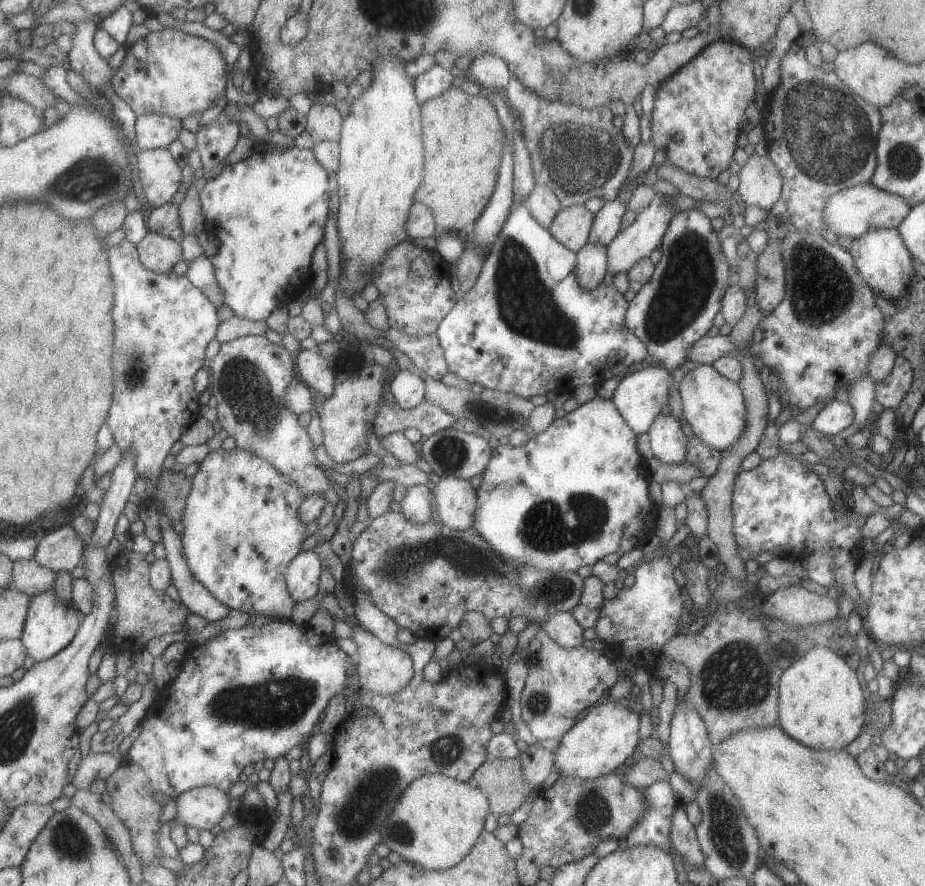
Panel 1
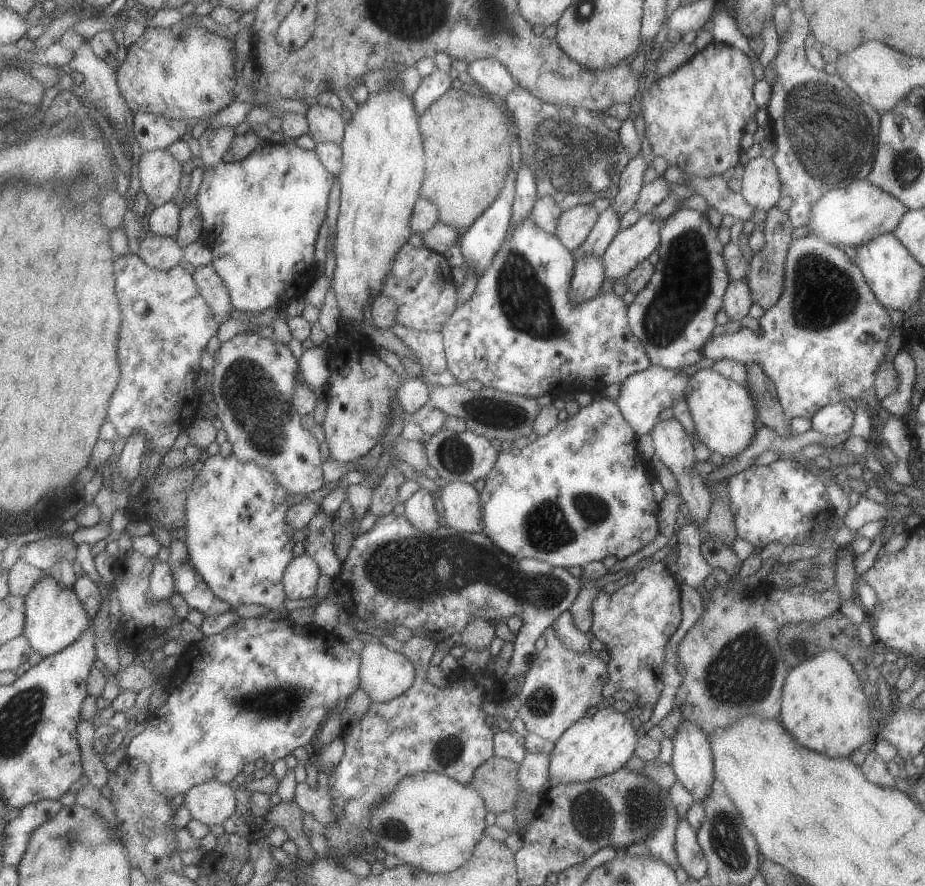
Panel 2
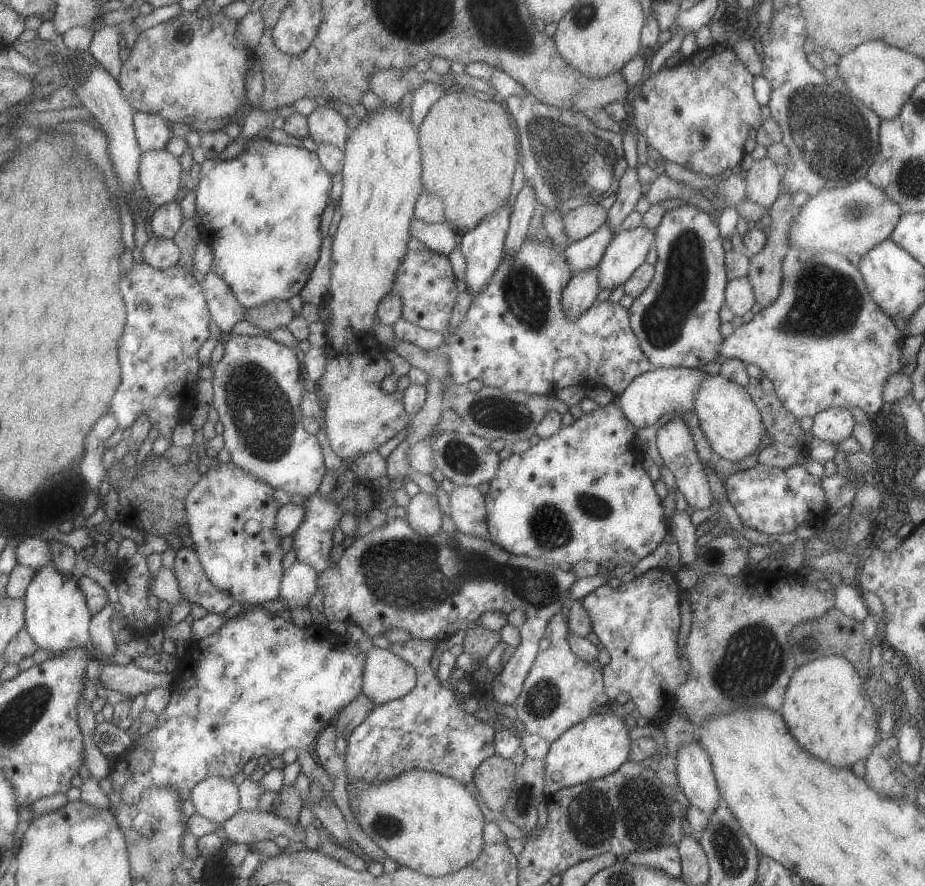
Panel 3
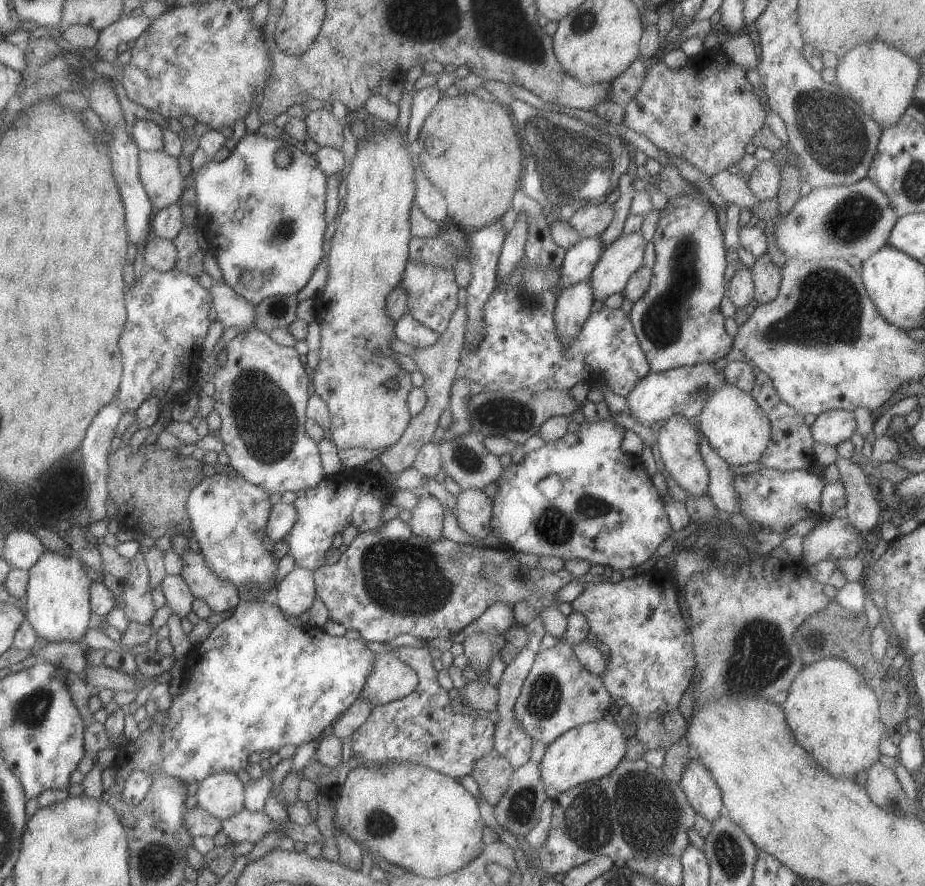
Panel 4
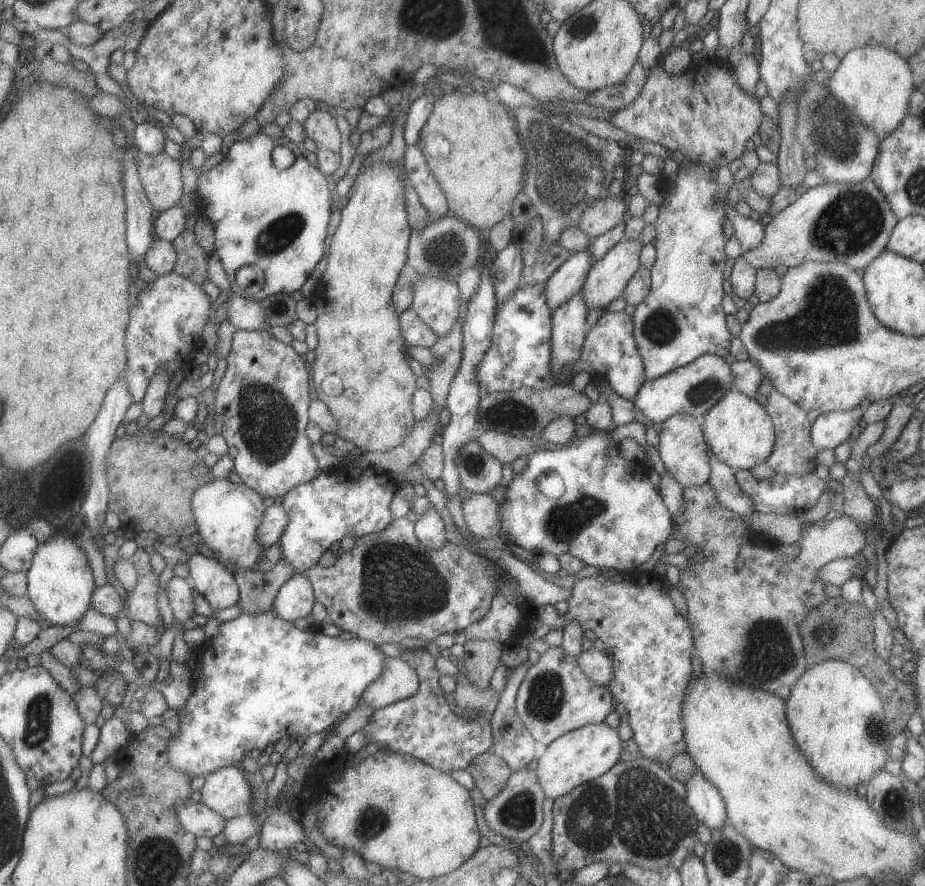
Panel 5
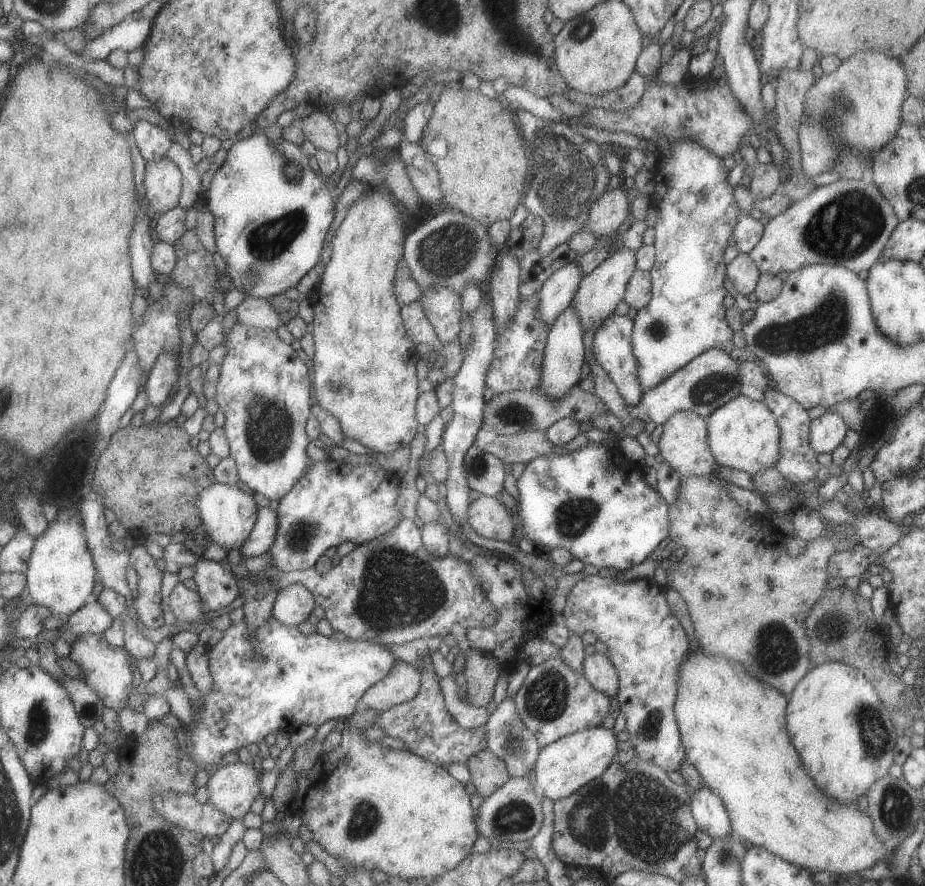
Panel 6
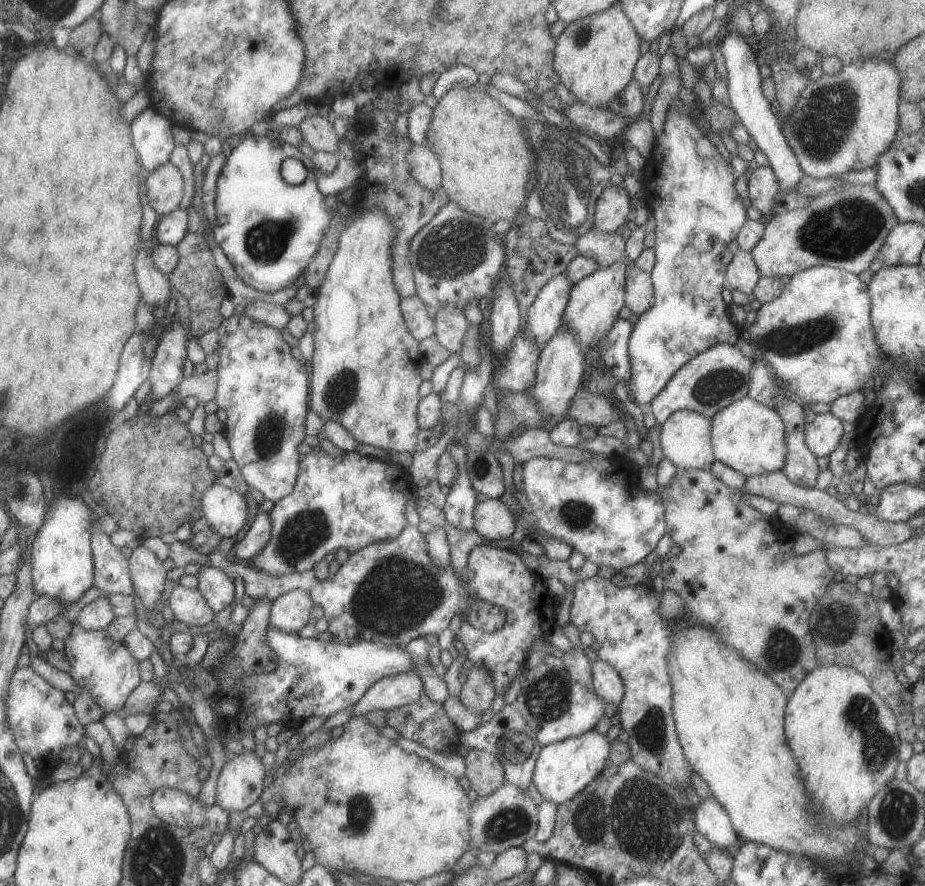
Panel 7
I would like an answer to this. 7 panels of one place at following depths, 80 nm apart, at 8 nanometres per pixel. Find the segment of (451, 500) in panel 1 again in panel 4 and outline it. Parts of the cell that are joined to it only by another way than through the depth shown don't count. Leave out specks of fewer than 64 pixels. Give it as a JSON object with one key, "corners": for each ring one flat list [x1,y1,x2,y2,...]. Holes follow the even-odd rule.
{"corners":[[465,489,456,496,454,516,458,526,470,536,485,538,492,530,492,504,481,489]]}

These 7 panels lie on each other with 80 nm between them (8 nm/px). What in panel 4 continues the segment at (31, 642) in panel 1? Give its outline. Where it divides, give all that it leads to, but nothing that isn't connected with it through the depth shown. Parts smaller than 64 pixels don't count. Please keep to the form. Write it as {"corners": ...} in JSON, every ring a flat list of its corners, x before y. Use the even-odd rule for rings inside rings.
{"corners":[[45,549,27,571,29,578,26,586,26,611,24,618,33,627,36,635,51,643,73,641,83,646,79,639,84,634,85,629,92,625,93,620,90,612,90,594,88,589,92,580,87,575,85,568,83,568,83,563,79,556,76,553,65,555,65,550,60,553,59,551]]}

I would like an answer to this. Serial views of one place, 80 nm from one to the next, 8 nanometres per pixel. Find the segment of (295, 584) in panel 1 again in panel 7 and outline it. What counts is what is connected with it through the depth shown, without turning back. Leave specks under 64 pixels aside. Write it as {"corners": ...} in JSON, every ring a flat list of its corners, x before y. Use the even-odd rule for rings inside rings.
{"corners":[[291,590,277,596,270,609,270,624,273,628,289,634,298,634,311,616,314,603,303,590]]}

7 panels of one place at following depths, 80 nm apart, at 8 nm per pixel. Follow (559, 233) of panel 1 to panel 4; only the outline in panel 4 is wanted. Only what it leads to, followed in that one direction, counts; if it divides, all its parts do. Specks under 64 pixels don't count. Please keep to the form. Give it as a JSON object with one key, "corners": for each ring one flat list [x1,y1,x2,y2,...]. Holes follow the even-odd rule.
{"corners":[[605,202,586,204,578,208,568,220,568,223,579,233,582,239,599,237,610,225,614,213,612,204]]}

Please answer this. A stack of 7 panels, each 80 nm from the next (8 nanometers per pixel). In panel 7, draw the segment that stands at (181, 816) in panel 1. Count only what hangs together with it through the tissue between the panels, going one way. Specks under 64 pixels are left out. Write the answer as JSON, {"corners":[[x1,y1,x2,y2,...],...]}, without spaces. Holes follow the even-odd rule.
{"corners":[[244,750,227,760,215,785,215,803,227,812,241,812,263,793,266,768,254,752]]}

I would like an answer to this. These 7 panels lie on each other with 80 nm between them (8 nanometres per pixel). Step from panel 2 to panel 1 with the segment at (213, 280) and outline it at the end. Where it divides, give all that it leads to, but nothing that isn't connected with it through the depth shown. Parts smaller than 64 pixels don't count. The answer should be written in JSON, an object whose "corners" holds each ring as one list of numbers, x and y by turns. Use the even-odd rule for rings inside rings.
{"corners":[[199,256,187,263,185,278,191,282,191,286,198,288,218,309,223,304,221,290,215,280,214,266,210,258]]}

